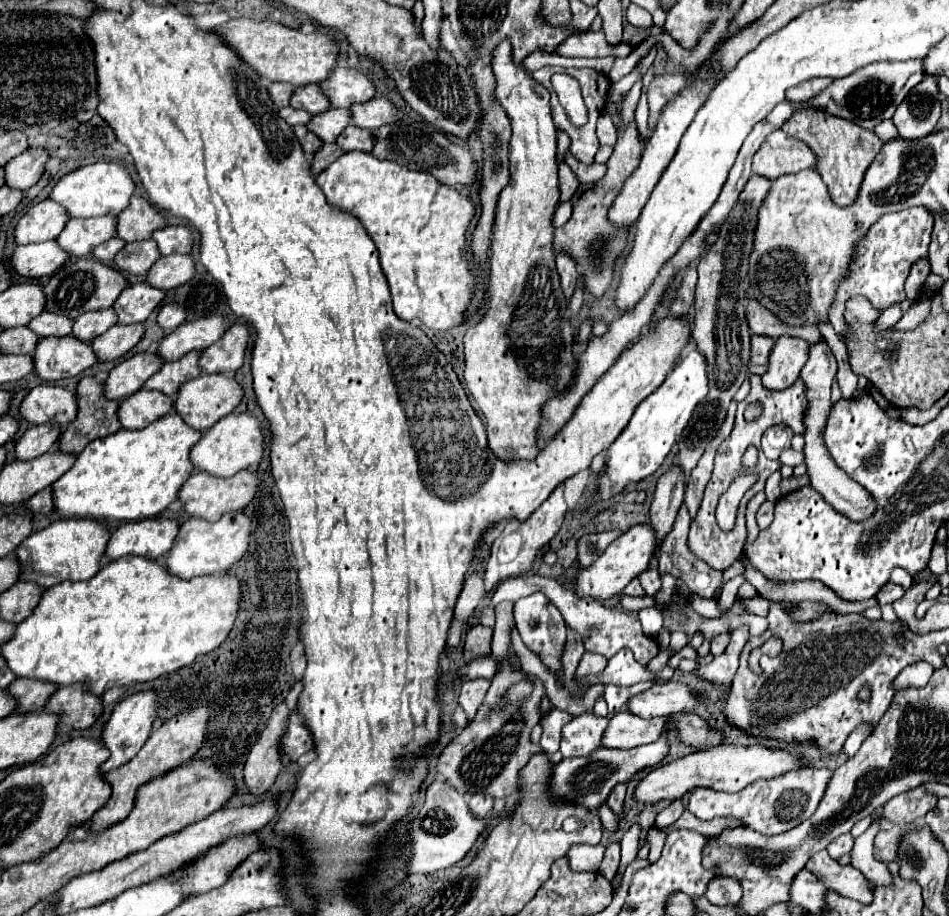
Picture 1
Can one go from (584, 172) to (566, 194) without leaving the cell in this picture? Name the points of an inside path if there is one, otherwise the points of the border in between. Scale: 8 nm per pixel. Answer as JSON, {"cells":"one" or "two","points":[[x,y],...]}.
{"cells":"two","points":[[562,161],[567,163],[567,165],[571,167],[571,169],[575,172],[575,175],[577,175],[579,181],[582,184]]}

